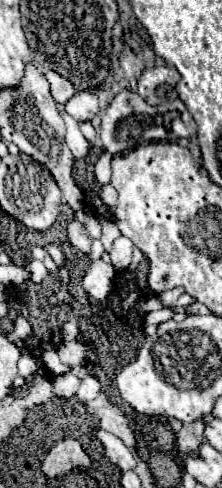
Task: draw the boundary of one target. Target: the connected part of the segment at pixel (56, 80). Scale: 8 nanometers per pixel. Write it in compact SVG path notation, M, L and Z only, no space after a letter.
M55 70L45 72L45 76L47 76L49 84L51 84L51 94L53 94L55 102L63 104L63 102L67 102L67 100L69 100L69 98L75 94L75 86L73 86L73 84L71 84L67 78L59 76Z

